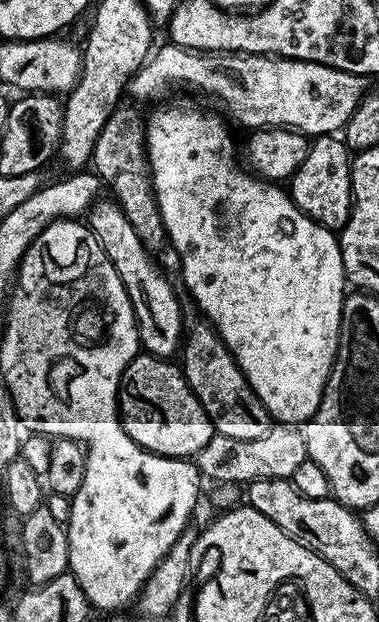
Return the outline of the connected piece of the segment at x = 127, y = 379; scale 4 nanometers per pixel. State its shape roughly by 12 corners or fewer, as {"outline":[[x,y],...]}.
{"outline":[[139,354],[118,387],[132,442],[197,457],[214,424],[181,367]]}

